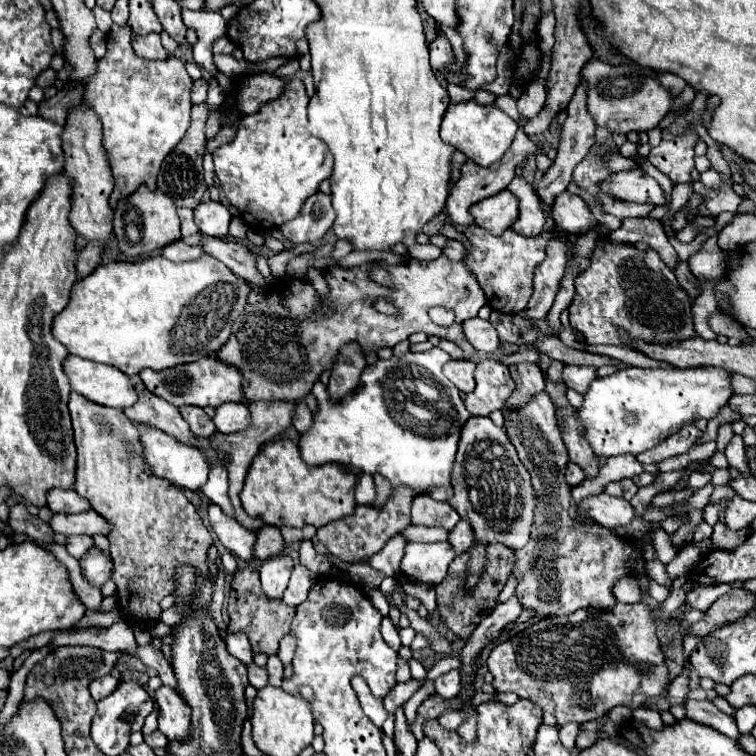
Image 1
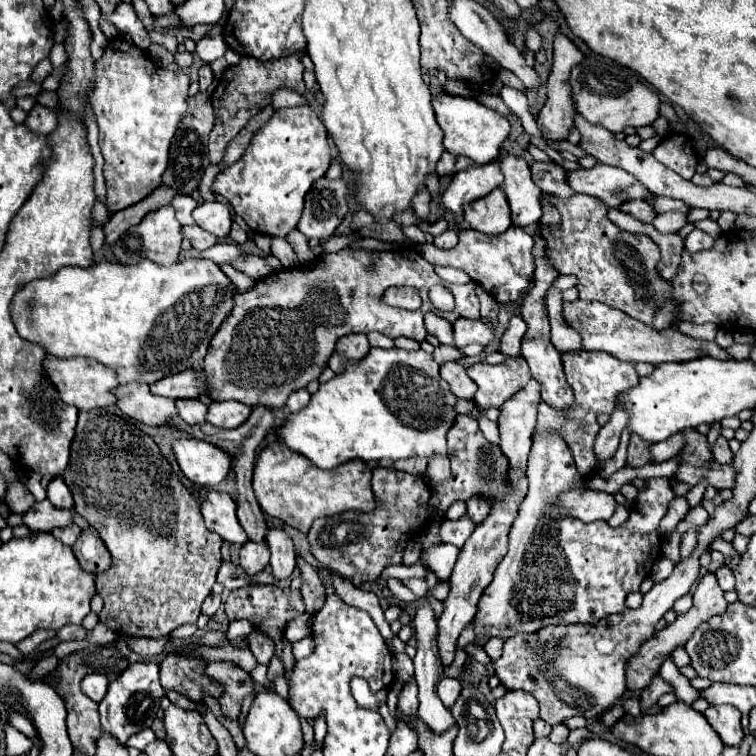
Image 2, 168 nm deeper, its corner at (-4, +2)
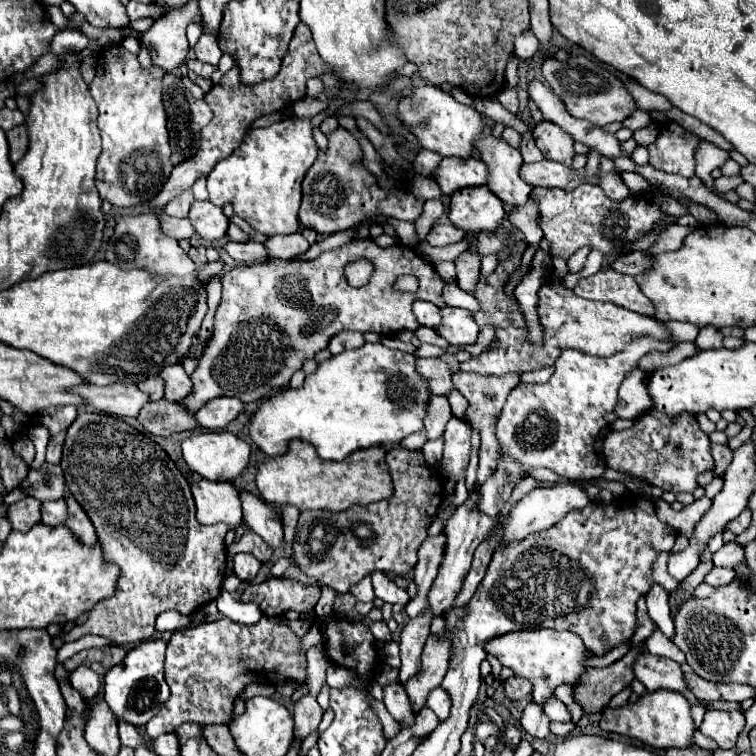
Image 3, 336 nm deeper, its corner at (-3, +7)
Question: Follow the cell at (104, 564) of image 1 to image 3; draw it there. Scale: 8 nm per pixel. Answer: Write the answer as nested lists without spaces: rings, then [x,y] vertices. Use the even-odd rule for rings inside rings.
[[[67,498],[67,508],[69,508],[69,520],[65,524],[77,536],[77,540],[81,540],[81,544],[85,544],[85,546],[97,544],[95,528],[91,524],[91,520],[85,516],[83,508],[73,498]]]

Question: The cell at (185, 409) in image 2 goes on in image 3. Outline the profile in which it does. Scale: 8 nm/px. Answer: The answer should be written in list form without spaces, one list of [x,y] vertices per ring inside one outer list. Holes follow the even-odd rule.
[[[175,364],[173,368],[165,368],[165,372],[161,372],[159,376],[167,382],[165,398],[169,402],[181,402],[181,400],[185,400],[193,392],[191,378],[185,374],[181,364]]]

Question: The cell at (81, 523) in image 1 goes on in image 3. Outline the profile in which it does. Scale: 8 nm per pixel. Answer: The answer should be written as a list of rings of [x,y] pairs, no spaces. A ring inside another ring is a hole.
[[[33,496],[15,502],[9,506],[7,518],[11,520],[13,528],[19,532],[27,532],[33,524],[41,522],[41,500],[35,500]]]

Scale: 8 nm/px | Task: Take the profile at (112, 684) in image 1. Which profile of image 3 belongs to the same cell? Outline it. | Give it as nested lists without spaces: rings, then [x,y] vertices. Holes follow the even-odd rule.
[[[85,666],[73,670],[73,672],[69,674],[69,680],[71,680],[71,686],[73,686],[85,700],[95,698],[97,692],[99,692],[99,688],[101,688],[99,676],[97,676],[93,670],[85,668]]]

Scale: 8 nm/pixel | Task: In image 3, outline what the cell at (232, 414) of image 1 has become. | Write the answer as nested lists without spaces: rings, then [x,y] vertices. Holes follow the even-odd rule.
[[[217,398],[211,400],[209,404],[205,404],[201,410],[195,412],[197,422],[203,428],[215,428],[215,430],[223,430],[229,422],[233,422],[239,412],[243,410],[243,402],[237,398]]]

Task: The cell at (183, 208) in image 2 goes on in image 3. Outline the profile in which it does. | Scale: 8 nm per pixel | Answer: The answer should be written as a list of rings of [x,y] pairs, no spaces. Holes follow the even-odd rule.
[[[175,198],[175,200],[171,200],[171,202],[163,208],[163,212],[169,214],[169,216],[185,218],[185,216],[189,214],[189,206],[191,206],[191,202],[187,202],[187,200],[183,200],[183,198]]]

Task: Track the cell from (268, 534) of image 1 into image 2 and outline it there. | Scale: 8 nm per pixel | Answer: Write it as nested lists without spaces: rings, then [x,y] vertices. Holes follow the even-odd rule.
[[[248,541],[246,545],[242,545],[240,549],[240,567],[244,569],[246,575],[256,575],[258,571],[262,571],[270,561],[270,551],[266,543],[254,543]]]

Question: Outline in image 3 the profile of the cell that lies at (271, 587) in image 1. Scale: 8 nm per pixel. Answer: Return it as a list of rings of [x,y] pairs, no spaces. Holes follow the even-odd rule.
[[[241,492],[243,502],[243,522],[255,530],[269,548],[277,550],[283,544],[283,522],[281,514],[275,508],[269,508],[269,504],[263,504],[263,500],[255,494]]]

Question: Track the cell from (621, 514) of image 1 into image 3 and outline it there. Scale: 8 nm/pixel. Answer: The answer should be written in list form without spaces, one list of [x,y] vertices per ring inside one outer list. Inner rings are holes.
[[[555,484],[551,488],[535,488],[531,490],[525,498],[521,498],[505,516],[503,520],[503,544],[511,542],[511,540],[523,540],[523,536],[529,536],[533,532],[539,530],[547,530],[553,524],[557,524],[559,520],[563,520],[571,510],[583,510],[591,504],[589,494],[577,486],[577,484]]]

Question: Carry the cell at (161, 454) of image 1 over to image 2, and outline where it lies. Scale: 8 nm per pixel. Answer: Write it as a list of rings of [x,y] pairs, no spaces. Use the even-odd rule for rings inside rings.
[[[194,437],[174,441],[174,453],[184,475],[202,487],[216,487],[232,467],[232,457],[226,451]]]

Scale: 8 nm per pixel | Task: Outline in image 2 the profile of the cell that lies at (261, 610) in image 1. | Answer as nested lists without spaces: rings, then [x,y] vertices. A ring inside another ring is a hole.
[[[254,585],[254,587],[240,587],[236,591],[230,593],[226,605],[226,615],[230,621],[234,619],[248,619],[258,631],[266,633],[268,637],[274,639],[276,643],[276,655],[282,657],[286,669],[292,667],[292,647],[288,647],[288,643],[282,639],[284,635],[284,627],[290,619],[298,617],[304,613],[304,599],[300,595],[300,591],[294,591],[294,595],[290,593],[290,589],[280,589],[276,585]]]

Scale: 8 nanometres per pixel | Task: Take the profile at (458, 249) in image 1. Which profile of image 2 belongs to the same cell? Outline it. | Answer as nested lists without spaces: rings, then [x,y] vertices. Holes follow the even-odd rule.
[[[448,229],[448,231],[444,231],[442,235],[434,237],[434,245],[436,245],[438,249],[452,249],[456,243],[458,243],[458,233],[452,231],[452,229]]]

